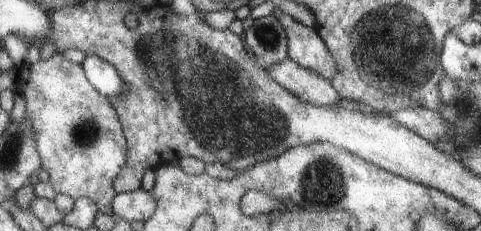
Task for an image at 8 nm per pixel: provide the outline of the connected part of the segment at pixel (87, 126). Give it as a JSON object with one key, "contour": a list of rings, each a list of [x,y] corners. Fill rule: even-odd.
{"contour":[[[53,53],[45,61],[21,63],[17,67],[17,91],[25,99],[25,113],[31,121],[31,131],[35,133],[37,155],[41,161],[39,169],[49,173],[49,183],[55,193],[69,195],[75,201],[87,197],[89,201],[95,201],[99,213],[111,213],[111,199],[115,197],[113,179],[117,179],[127,159],[127,141],[111,101],[89,85],[81,65],[65,61],[59,53]]]}

